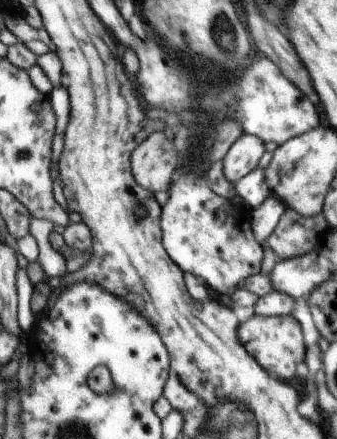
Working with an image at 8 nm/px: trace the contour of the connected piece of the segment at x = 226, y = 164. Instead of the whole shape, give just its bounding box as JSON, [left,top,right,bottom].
[222,134,264,184]

